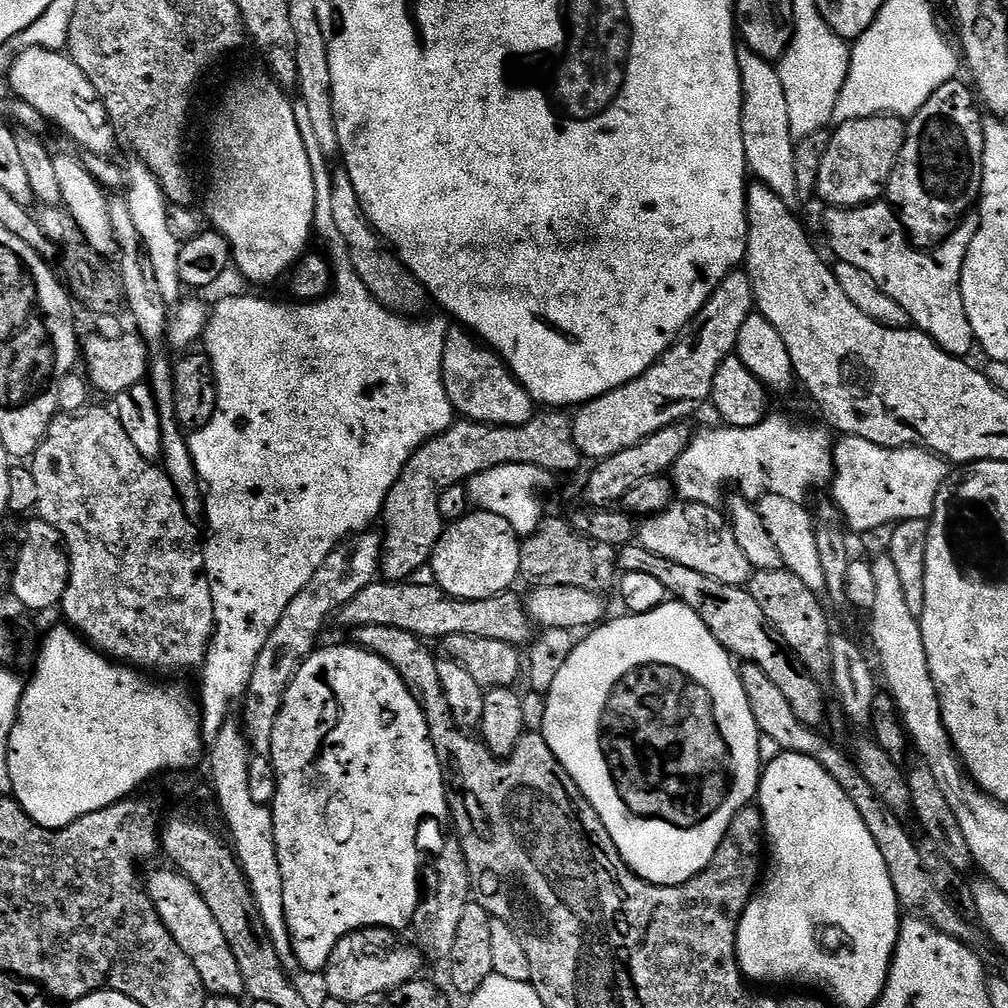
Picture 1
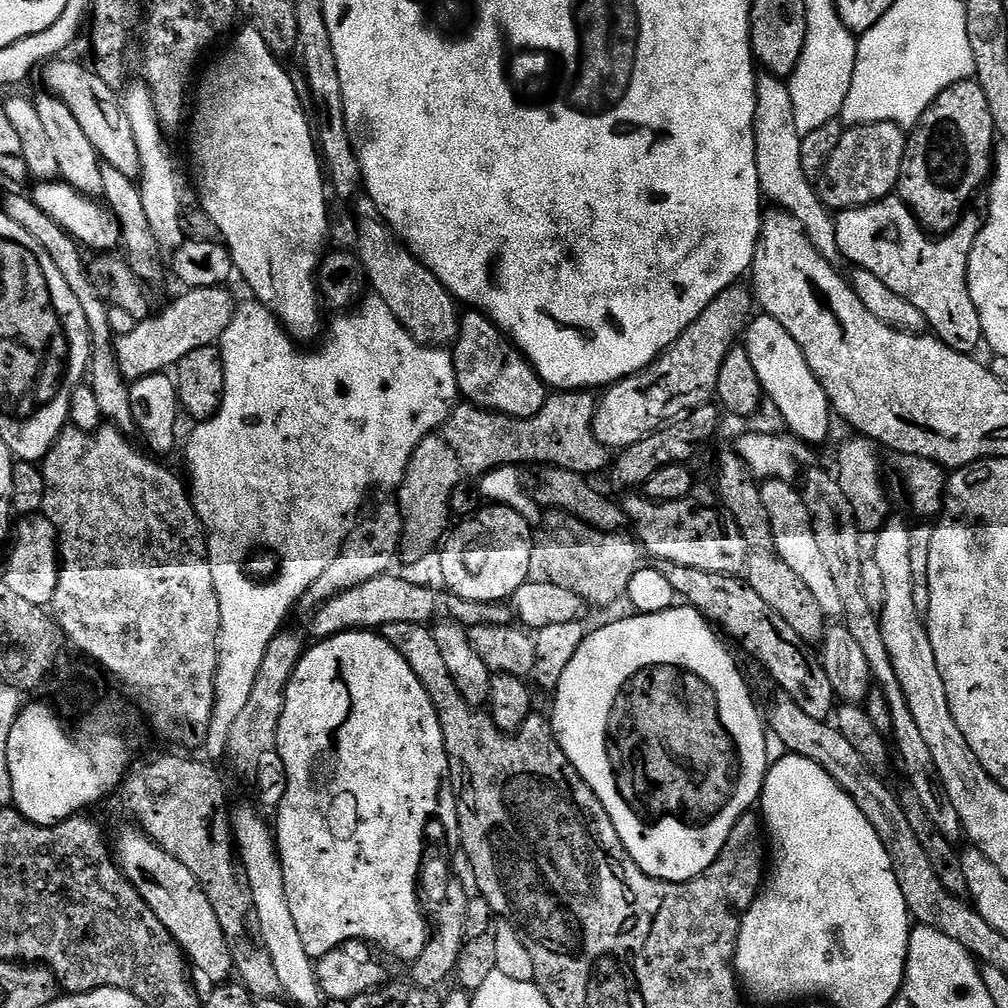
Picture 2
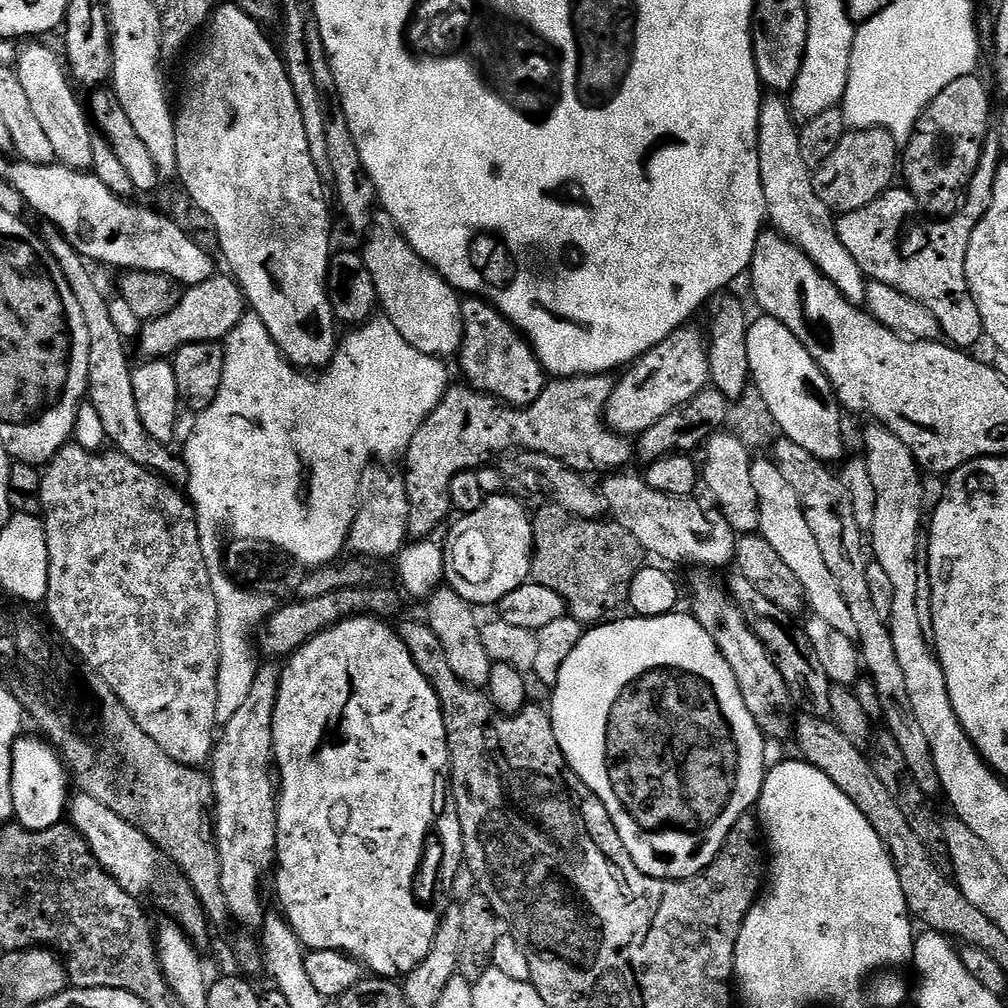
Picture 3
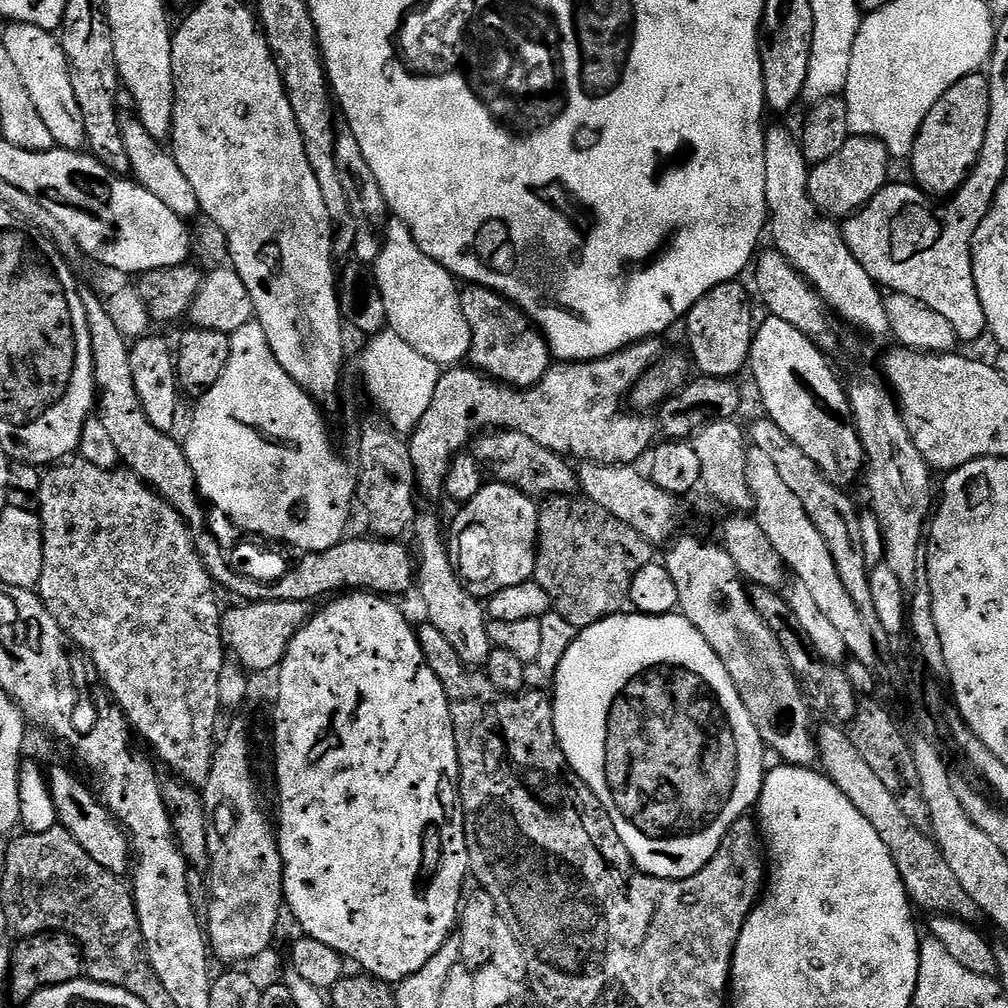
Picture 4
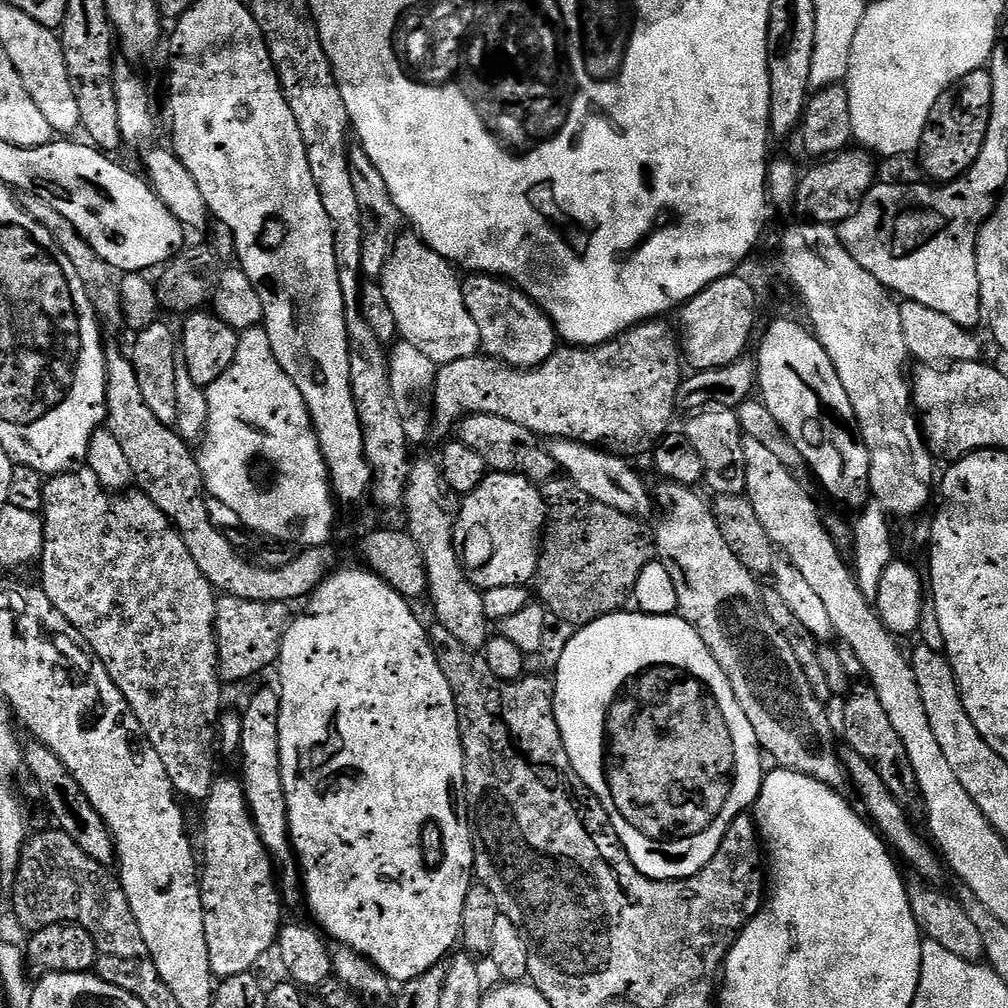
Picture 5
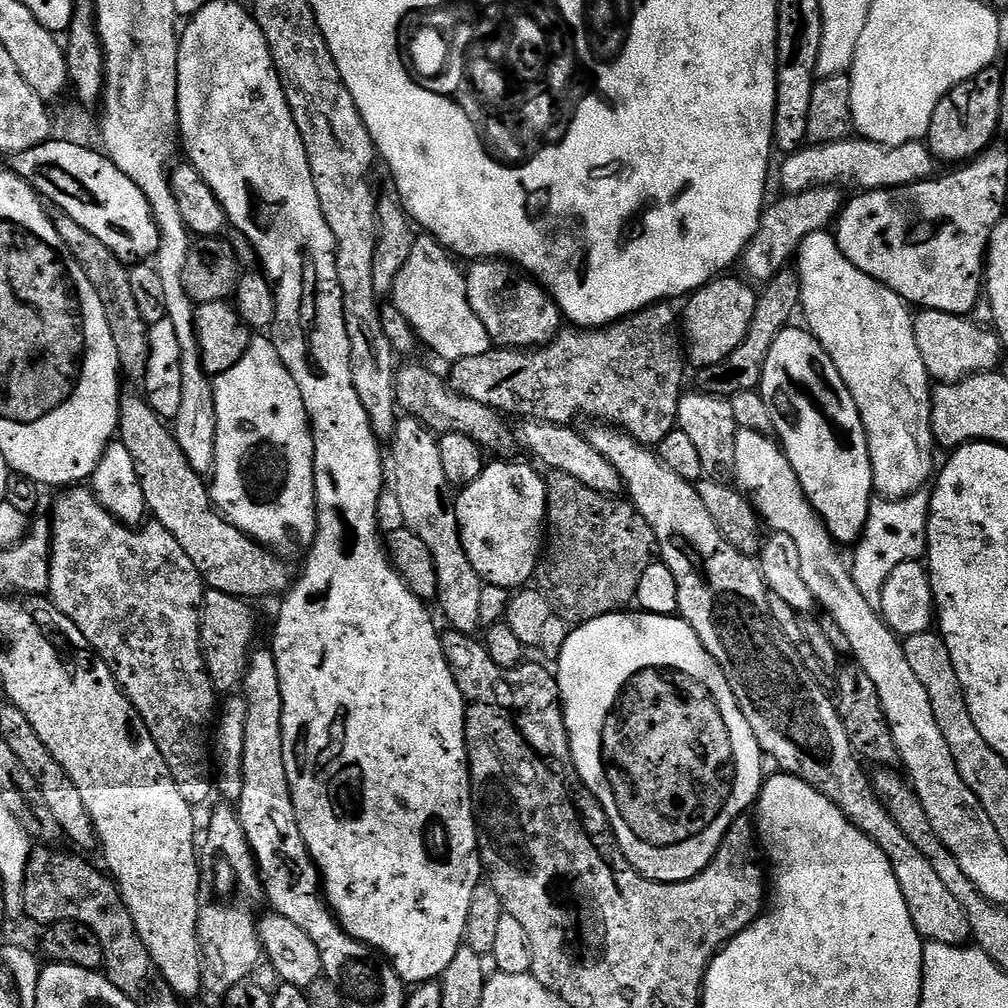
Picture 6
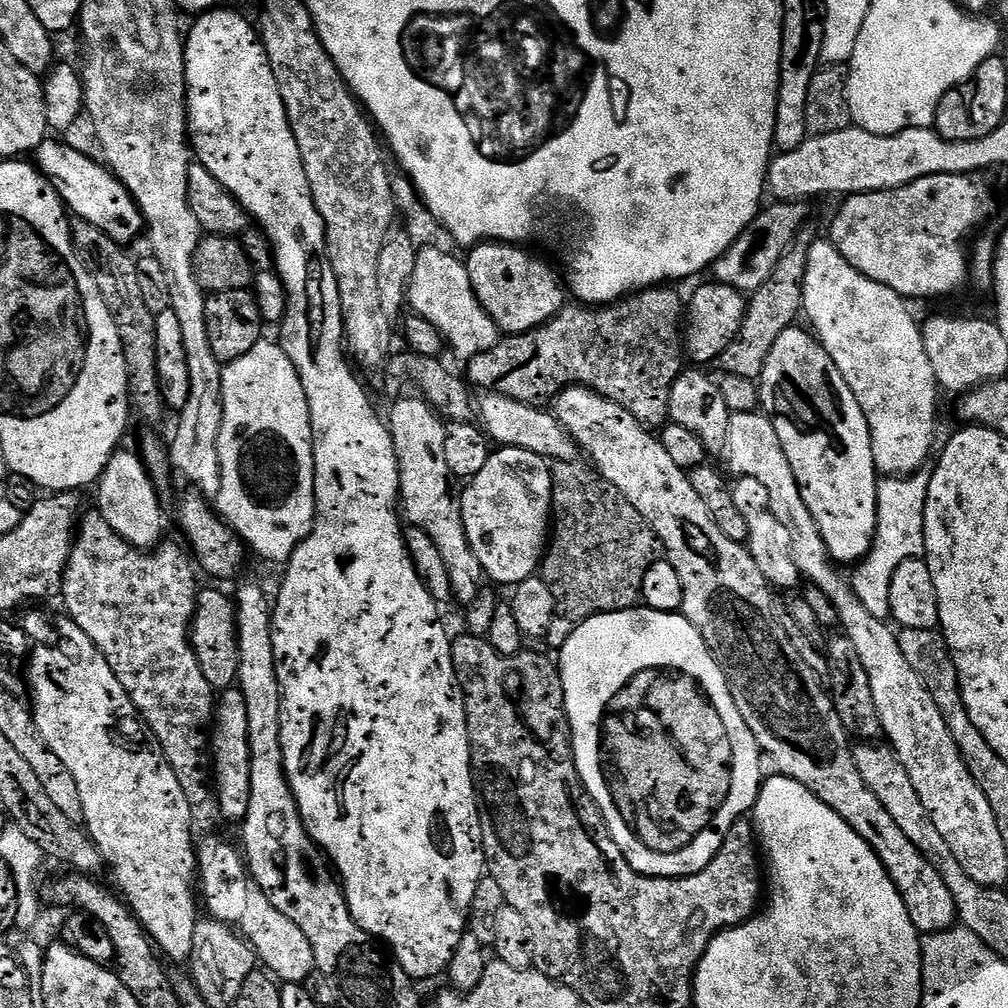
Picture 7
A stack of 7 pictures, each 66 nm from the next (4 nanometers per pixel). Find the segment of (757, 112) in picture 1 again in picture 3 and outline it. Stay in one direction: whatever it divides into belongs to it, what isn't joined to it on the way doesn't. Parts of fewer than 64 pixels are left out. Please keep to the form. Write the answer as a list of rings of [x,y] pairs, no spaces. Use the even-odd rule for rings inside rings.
[[[776,94],[765,95],[760,101],[758,162],[764,207],[771,227],[796,244],[820,273],[838,286],[840,293],[850,303],[863,305],[866,274],[858,262],[854,262],[850,250],[842,246],[836,233],[833,213],[815,196],[812,172],[806,162],[802,162],[797,121],[792,115],[789,101]]]

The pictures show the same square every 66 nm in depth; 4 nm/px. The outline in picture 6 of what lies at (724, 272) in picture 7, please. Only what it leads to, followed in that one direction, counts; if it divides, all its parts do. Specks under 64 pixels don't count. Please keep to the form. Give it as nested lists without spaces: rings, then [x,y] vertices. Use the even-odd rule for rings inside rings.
[[[821,184],[819,188],[810,188],[805,192],[797,192],[795,194],[781,195],[781,200],[776,200],[767,205],[764,213],[760,216],[760,225],[754,234],[754,238],[744,248],[742,257],[742,265],[759,282],[767,282],[773,280],[776,273],[785,267],[784,264],[793,259],[796,253],[800,251],[800,242],[810,234],[825,231],[841,215],[842,209],[846,203],[846,196],[840,193],[839,187],[830,184]]]

